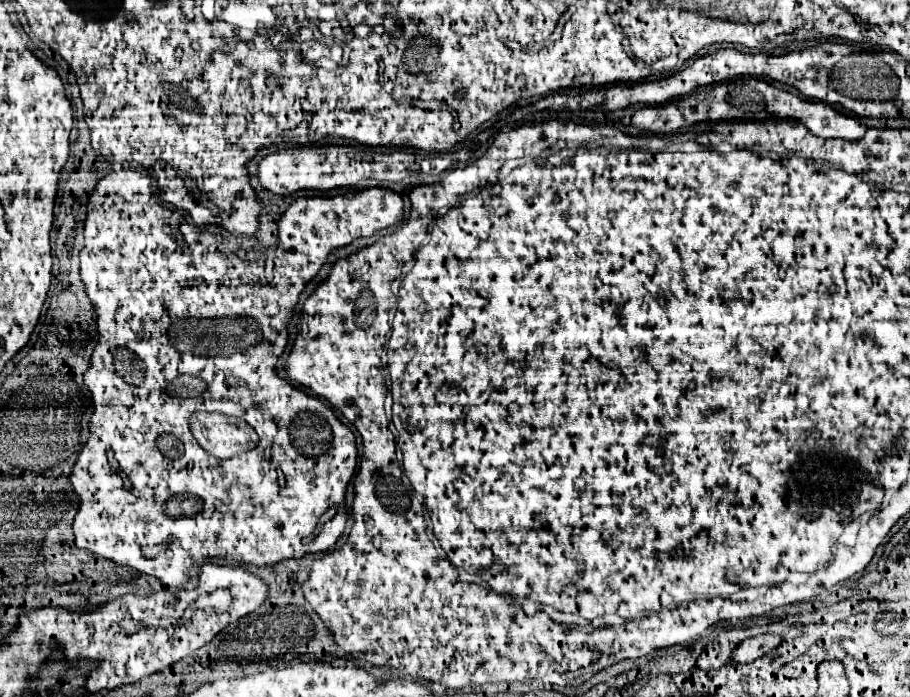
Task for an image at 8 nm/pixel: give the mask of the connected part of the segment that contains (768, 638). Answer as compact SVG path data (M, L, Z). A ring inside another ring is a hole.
M765 633L765 635L757 635L757 637L751 637L751 639L745 639L733 651L733 661L751 663L751 661L763 657L765 653L773 651L779 645L781 645L781 635L779 633Z

